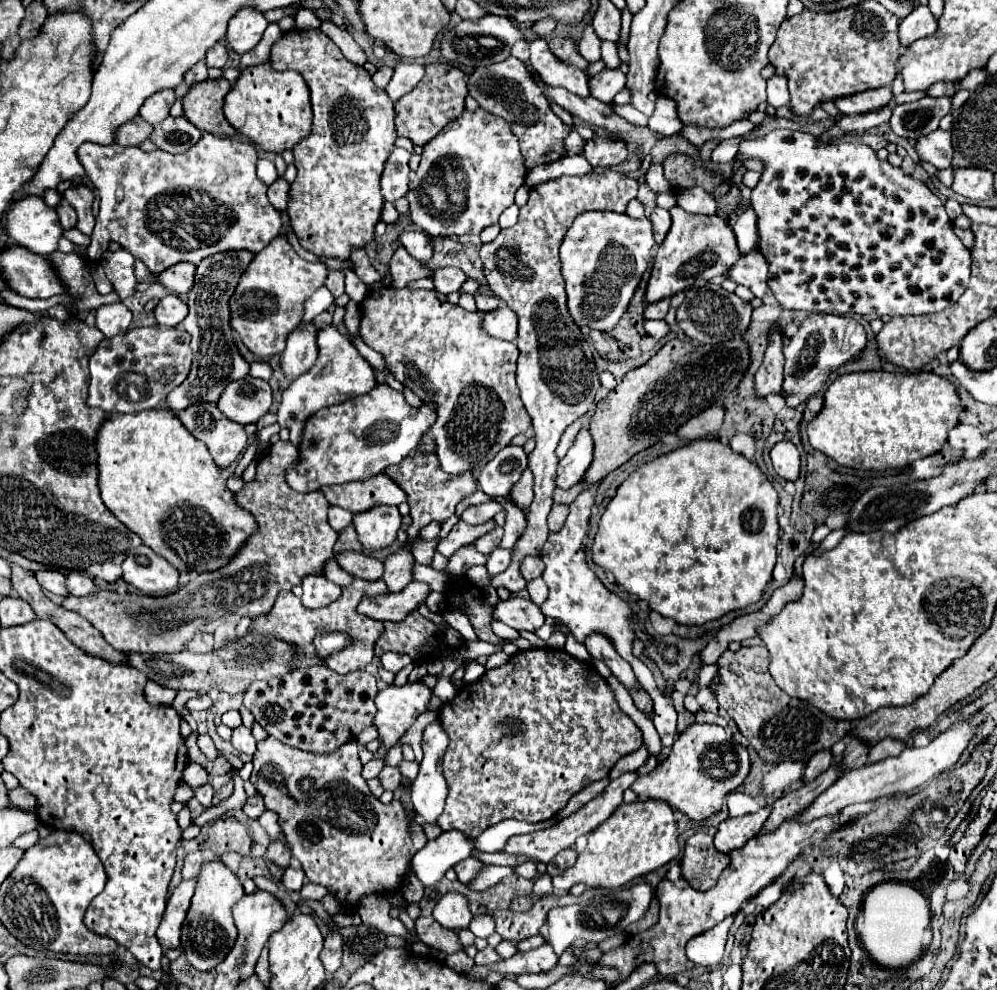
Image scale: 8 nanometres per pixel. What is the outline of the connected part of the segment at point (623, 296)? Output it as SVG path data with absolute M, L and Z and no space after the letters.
M588 211L574 219L562 239L560 259L568 309L578 327L590 327L604 333L616 327L648 269L654 245L648 219L632 219L626 213L614 211Z

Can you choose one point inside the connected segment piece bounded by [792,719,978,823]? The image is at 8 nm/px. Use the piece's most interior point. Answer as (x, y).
(902, 774)

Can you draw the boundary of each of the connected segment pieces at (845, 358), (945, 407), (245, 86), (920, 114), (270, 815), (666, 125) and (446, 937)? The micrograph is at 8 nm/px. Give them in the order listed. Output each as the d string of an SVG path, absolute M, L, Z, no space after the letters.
M810 313L796 335L788 339L784 345L784 383L782 391L786 395L786 405L796 407L816 395L822 385L826 383L828 375L842 367L844 363L852 361L860 349L866 345L866 333L864 327L854 321L852 317L834 315L834 313Z
M844 373L826 389L820 413L806 425L808 443L836 463L852 469L886 471L908 467L916 459L924 459L940 451L948 439L948 431L958 423L960 411L962 405L954 383L932 373Z
M268 63L244 67L224 99L224 115L236 131L244 133L264 151L282 153L310 133L310 91L306 81L294 71L276 71Z
M922 97L914 103L896 105L892 109L890 127L898 137L920 139L938 129L944 115L952 111L952 97Z
M266 809L266 811L258 817L258 821L264 825L266 833L268 833L272 839L284 839L284 837L282 837L282 829L280 829L280 825L278 825L278 815L276 815L274 811Z
M660 95L658 101L656 101L656 111L650 117L648 125L650 125L650 129L654 129L654 131L658 131L662 135L676 135L676 133L680 133L684 129L676 115L678 115L676 113L676 103L670 101L668 97Z
M418 917L416 923L414 923L414 929L418 933L418 939L432 947L432 949L438 949L438 951L444 951L444 953L456 953L462 949L462 943L456 935L456 931L448 931L448 929L442 929L434 917Z

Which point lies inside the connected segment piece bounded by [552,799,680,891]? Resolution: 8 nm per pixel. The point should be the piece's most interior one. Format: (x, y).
(637, 838)

